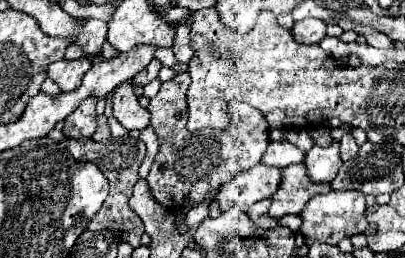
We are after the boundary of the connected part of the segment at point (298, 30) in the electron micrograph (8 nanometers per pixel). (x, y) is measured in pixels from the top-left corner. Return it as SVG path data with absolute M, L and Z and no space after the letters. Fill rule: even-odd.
M307 18L303 22L295 22L293 26L293 36L297 42L303 42L303 44L317 44L325 38L325 28L327 24L319 18Z

